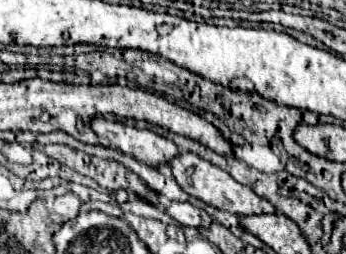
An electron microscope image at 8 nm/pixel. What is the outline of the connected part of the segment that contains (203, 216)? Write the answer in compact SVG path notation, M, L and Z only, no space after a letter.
M173 201L171 207L167 209L167 213L177 221L181 223L183 227L209 227L213 223L213 219L199 207L193 207L191 203L177 203Z

